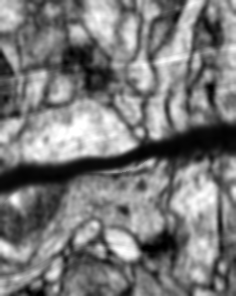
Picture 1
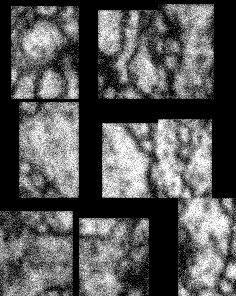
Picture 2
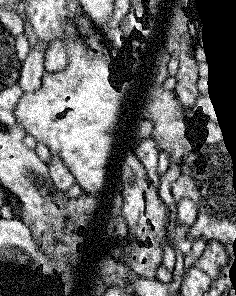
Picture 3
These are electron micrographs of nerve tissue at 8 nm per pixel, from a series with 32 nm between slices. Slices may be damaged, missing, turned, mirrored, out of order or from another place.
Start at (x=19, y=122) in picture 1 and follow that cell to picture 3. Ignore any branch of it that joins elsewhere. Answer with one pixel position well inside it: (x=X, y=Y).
(x=8, y=99)

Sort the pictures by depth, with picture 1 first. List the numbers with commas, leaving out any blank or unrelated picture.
1, 2, 3

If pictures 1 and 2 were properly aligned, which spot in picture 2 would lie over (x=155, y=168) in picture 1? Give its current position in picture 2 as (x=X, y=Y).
(x=109, y=237)

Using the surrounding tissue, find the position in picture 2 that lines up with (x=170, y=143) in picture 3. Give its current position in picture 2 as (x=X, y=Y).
(x=199, y=176)

